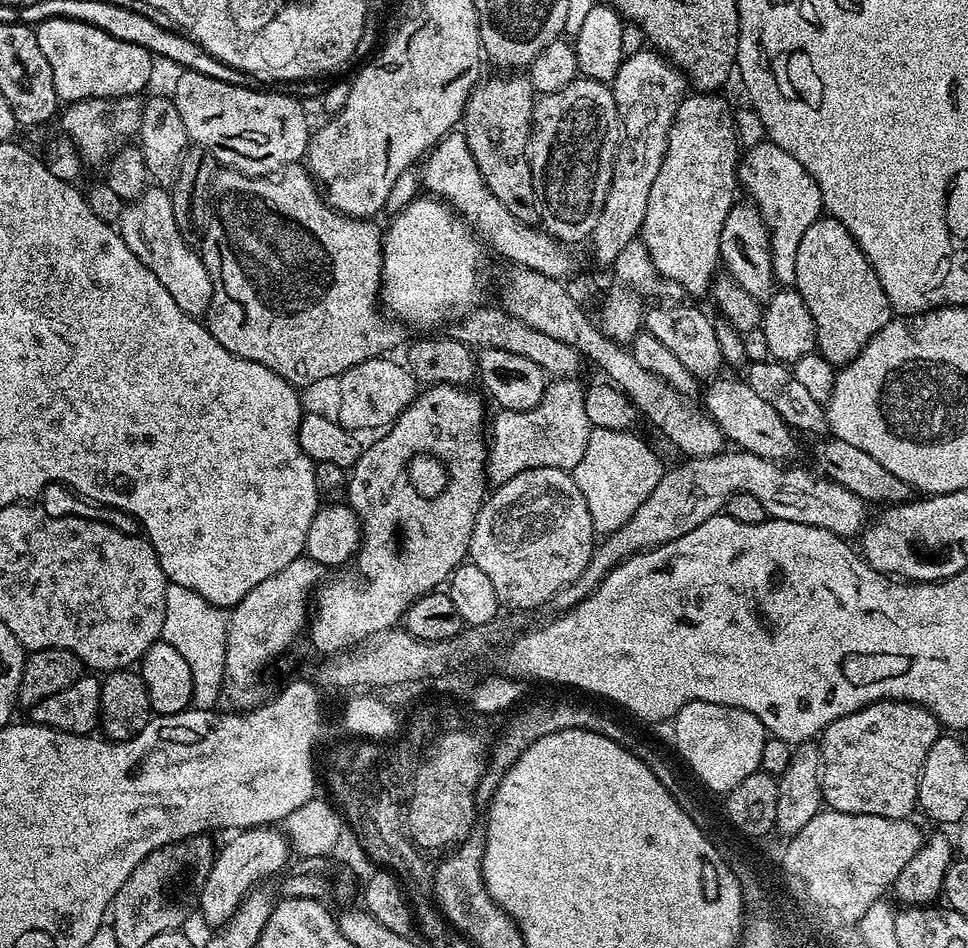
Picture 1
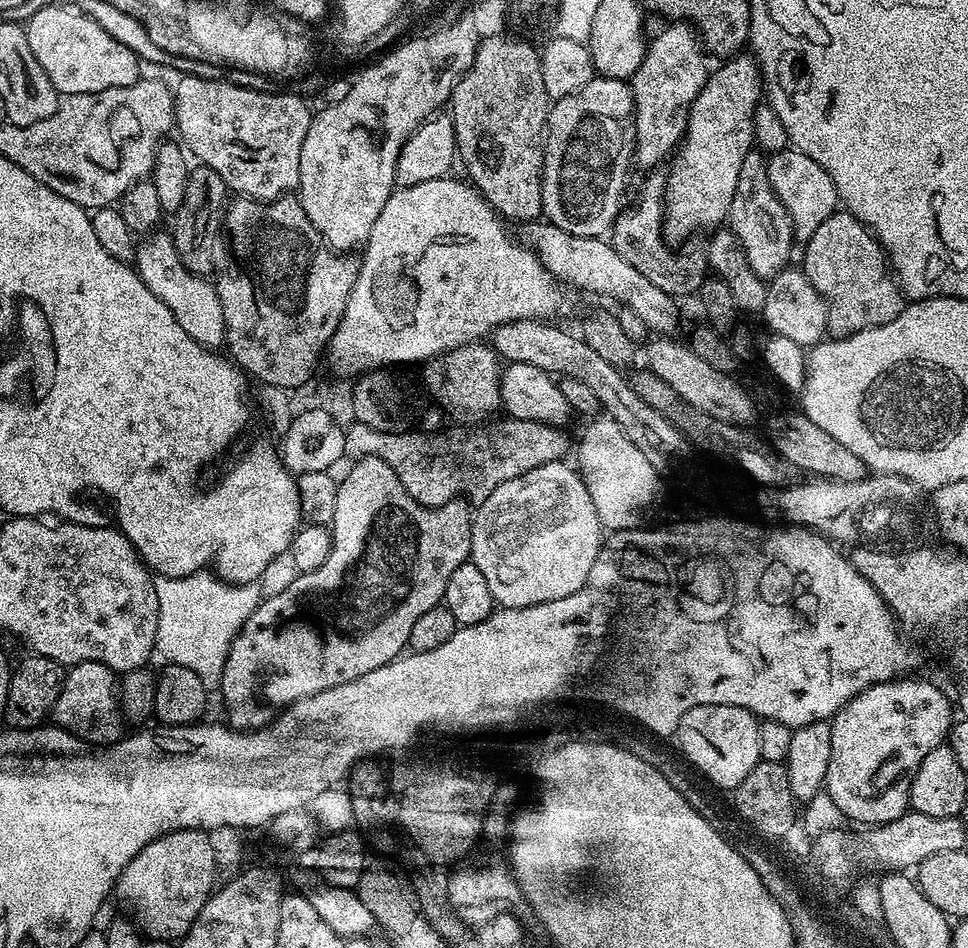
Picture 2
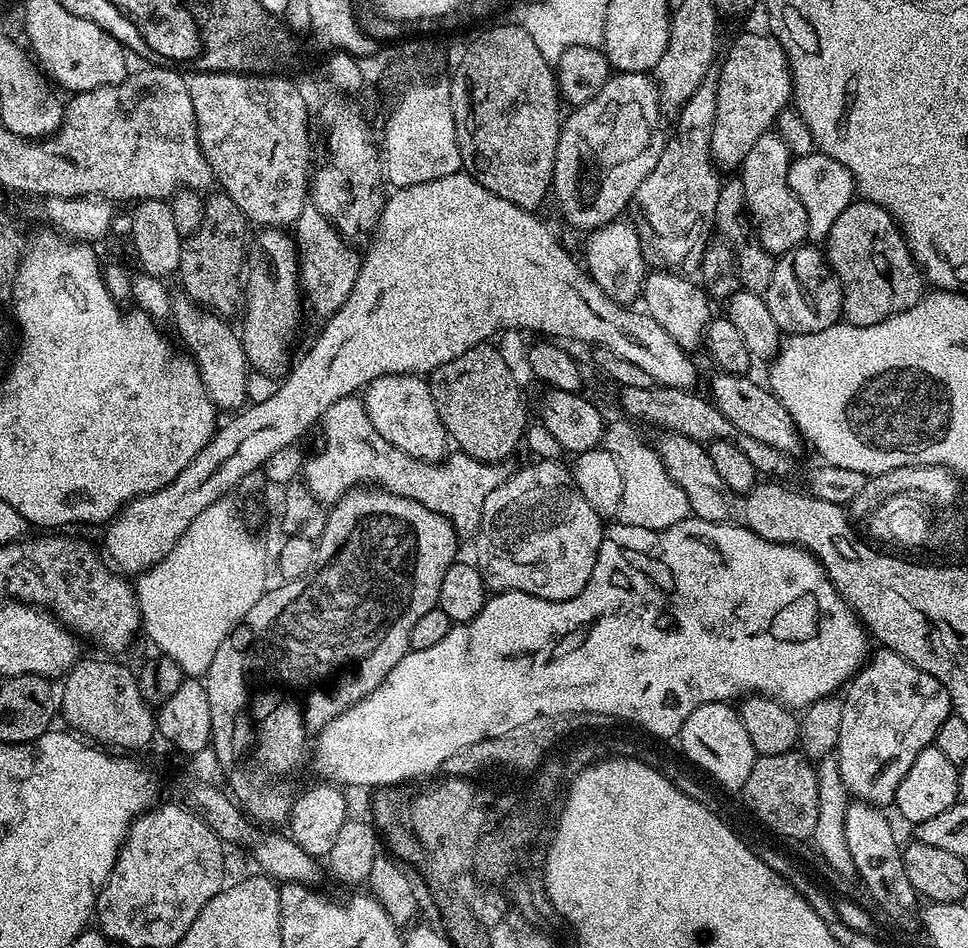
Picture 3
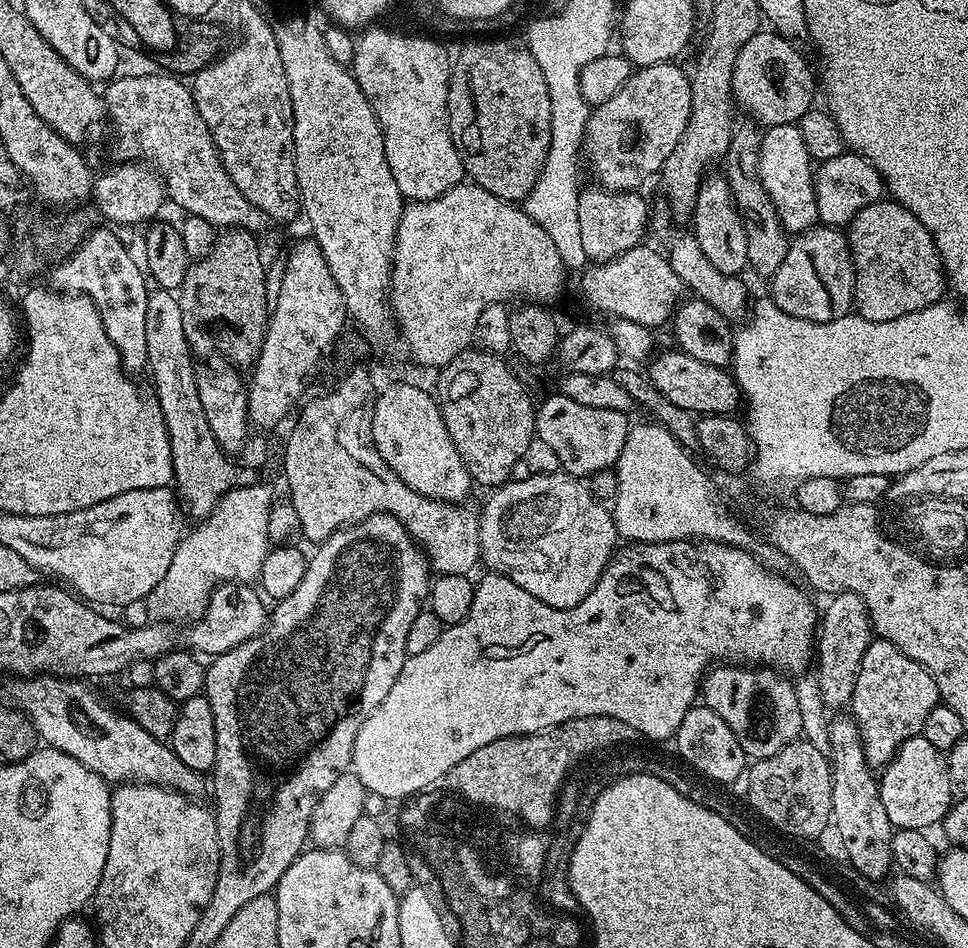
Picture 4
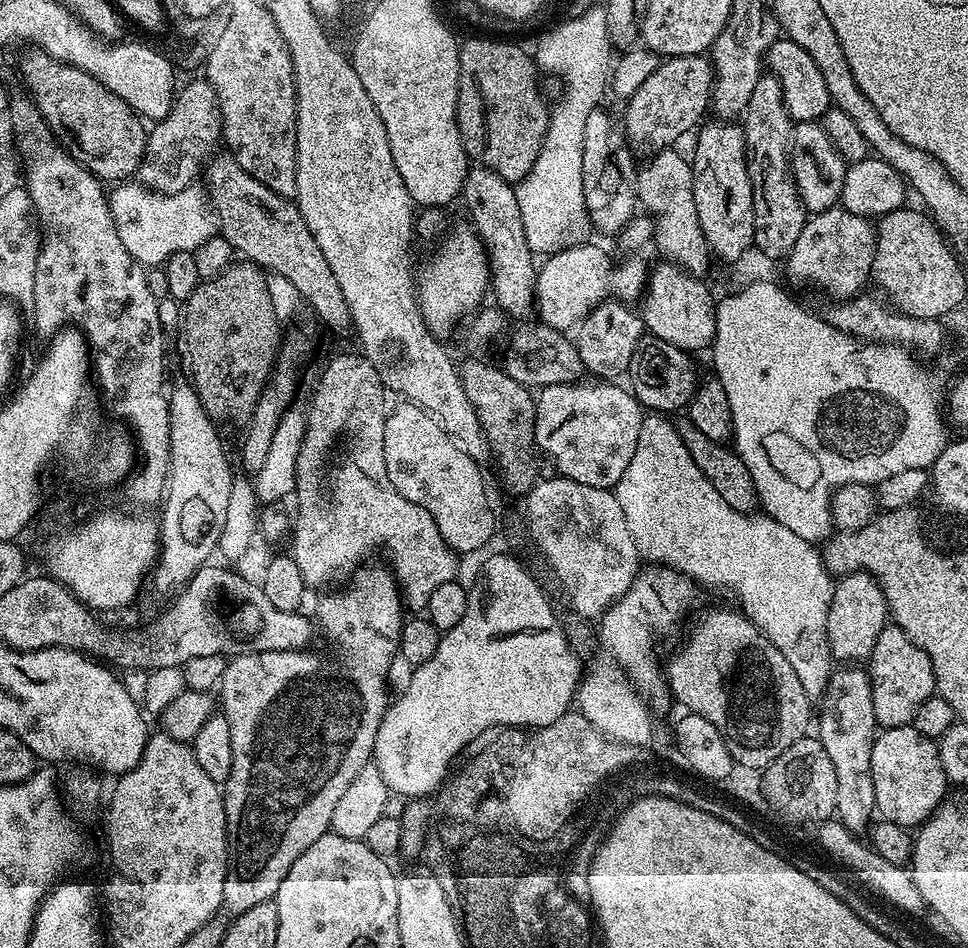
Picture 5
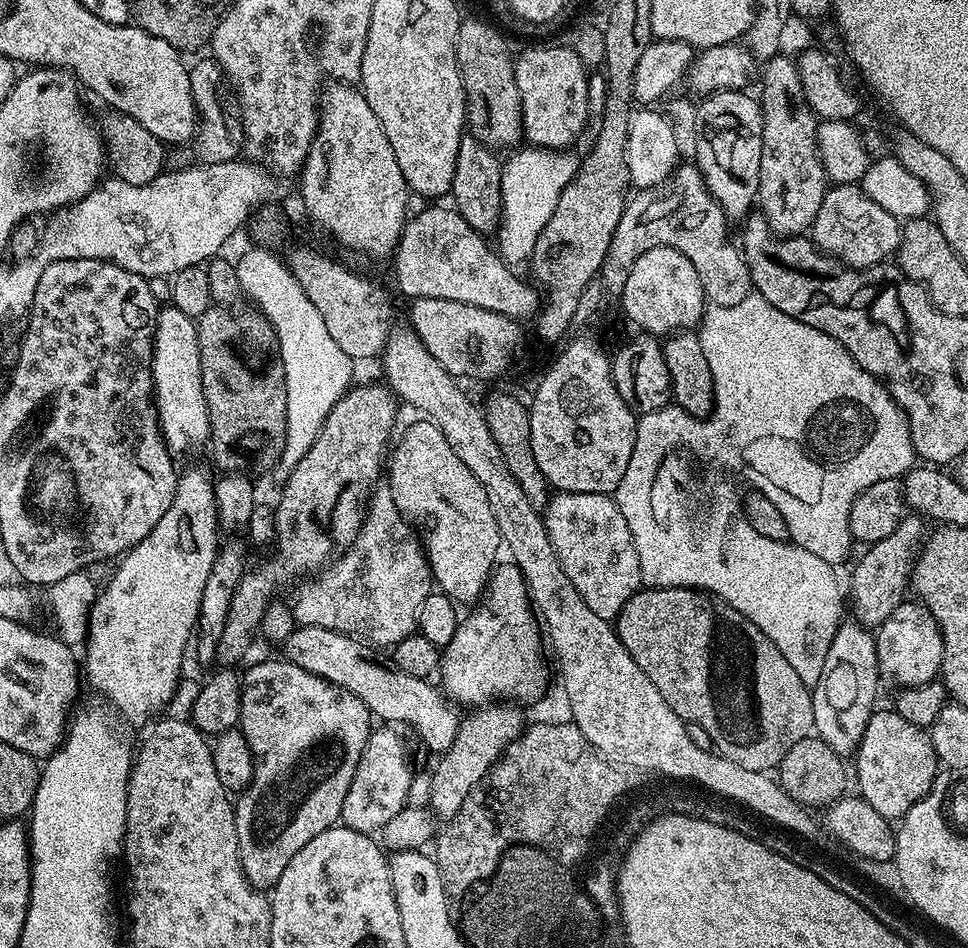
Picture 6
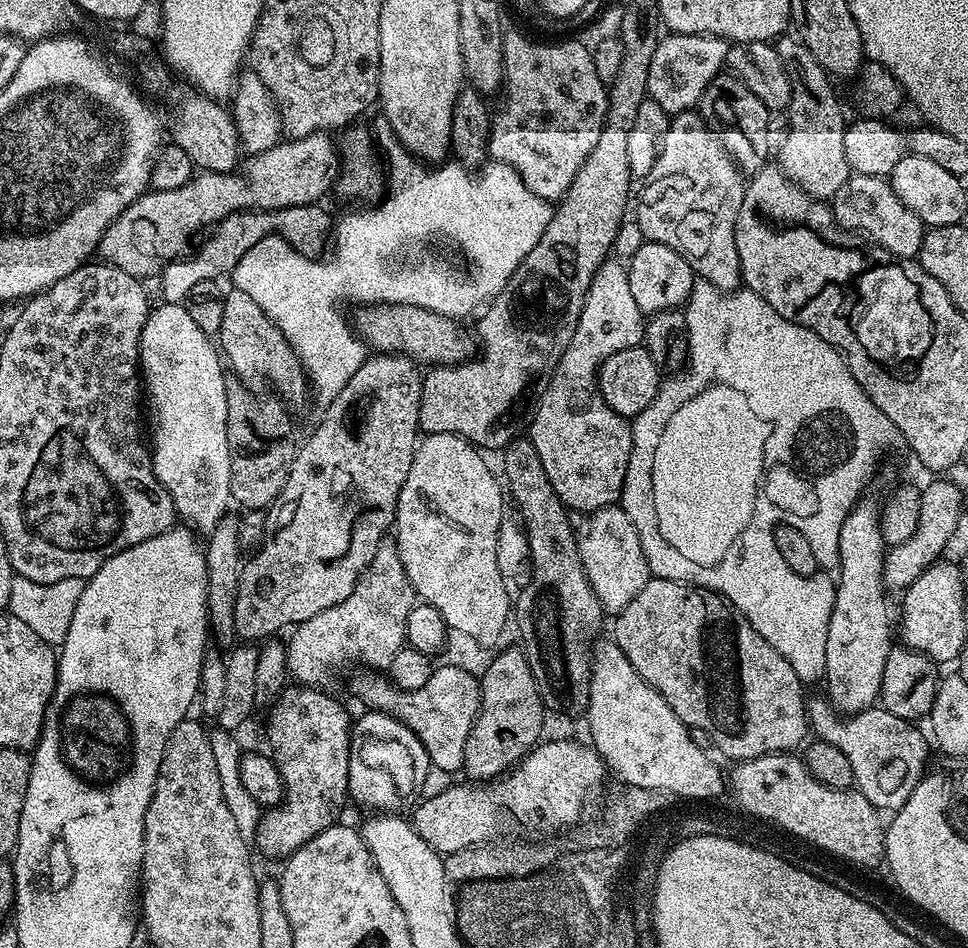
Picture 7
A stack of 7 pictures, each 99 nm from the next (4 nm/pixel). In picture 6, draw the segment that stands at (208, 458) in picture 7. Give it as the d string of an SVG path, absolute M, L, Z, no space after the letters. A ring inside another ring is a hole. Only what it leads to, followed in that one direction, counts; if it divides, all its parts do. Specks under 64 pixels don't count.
M171 306L161 307L156 318L156 330L152 334L152 395L156 405L156 417L160 432L164 435L164 445L169 452L179 454L191 448L200 448L209 443L212 423L208 417L206 398L202 390L202 362L196 333L196 320L182 314L182 310Z

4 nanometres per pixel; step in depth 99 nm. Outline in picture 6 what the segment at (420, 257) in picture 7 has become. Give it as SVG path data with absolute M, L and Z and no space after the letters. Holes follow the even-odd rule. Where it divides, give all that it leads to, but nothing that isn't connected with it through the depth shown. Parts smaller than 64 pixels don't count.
M525 147L525 152L516 150L509 160L503 161L502 174L502 206L498 237L498 252L509 265L515 266L531 257L534 246L538 242L538 234L542 234L542 226L550 222L550 214L554 214L554 206L558 206L558 198L562 190L574 178L580 169L580 160L572 157L568 150L550 148ZM252 246L241 260L235 261L235 265L241 293L253 300L249 301L275 330L278 355L284 364L286 430L284 446L274 469L275 475L284 478L302 458L306 458L306 450L314 446L330 410L353 383L354 361L334 343L334 338L330 338L330 330L326 330L326 322L322 322L314 302L306 298L306 290L302 290L298 278L294 278L287 263L276 255L275 251L263 246Z

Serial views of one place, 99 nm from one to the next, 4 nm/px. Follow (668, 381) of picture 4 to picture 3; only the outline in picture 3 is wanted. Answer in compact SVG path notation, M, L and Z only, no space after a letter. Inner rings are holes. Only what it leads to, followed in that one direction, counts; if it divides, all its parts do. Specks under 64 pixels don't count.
M728 372L716 374L712 380L711 402L719 412L726 414L726 418L730 418L738 432L750 434L750 438L766 442L766 446L774 446L774 450L785 454L798 451L800 444L802 445L802 437L796 428L794 418L790 418L790 414L774 393L763 383L755 384L750 377L748 374L732 376Z

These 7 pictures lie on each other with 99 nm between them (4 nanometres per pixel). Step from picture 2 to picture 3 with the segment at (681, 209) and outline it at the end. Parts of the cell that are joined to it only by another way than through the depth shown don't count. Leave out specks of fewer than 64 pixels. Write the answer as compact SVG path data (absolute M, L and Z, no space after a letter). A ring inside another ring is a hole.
M744 32L728 48L728 57L715 77L718 104L710 134L712 163L717 169L739 169L750 154L750 146L773 127L784 107L792 104L792 75L788 59L776 37L760 32Z

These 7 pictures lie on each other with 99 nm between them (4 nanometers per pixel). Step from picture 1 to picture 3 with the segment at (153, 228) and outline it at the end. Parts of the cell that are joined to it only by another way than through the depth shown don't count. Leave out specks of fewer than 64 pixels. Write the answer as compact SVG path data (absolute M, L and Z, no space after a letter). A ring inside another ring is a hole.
M178 296L172 303L172 323L186 349L196 363L207 394L221 411L237 411L247 401L248 372L250 368L241 346L239 333L230 328L228 322L213 312L203 312L199 305L184 296Z

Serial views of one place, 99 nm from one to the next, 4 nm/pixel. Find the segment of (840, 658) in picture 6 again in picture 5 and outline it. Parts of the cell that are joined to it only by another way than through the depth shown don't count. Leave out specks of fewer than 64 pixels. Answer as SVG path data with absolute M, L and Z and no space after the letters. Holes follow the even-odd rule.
M840 666L833 671L828 680L828 687L824 689L824 695L818 704L818 715L814 720L814 732L819 737L822 746L826 748L827 756L831 759L838 776L835 815L849 831L860 834L863 828L865 827L865 831L874 820L876 799L874 798L874 778L870 774L870 750L878 735L878 725L874 718L872 687L868 681L867 671L863 667Z

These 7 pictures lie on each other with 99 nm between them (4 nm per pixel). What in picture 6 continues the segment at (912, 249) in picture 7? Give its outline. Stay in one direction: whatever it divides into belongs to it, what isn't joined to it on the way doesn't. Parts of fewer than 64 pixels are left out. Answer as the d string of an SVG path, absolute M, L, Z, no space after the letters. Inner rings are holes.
M837 184L829 187L822 198L822 206L818 206L818 214L810 229L810 239L821 252L835 256L841 264L849 268L872 268L875 264L883 264L889 258L895 257L900 251L902 235L901 221L890 210L882 210L878 202L872 201L864 193L860 184Z

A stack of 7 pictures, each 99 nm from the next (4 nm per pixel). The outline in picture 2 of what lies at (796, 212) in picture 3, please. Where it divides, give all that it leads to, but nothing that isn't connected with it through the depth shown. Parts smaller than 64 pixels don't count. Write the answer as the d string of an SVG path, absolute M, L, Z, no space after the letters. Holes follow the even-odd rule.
M753 150L746 154L742 162L742 170L738 174L738 190L734 190L734 202L730 202L727 227L738 238L742 250L746 254L746 262L750 262L750 270L758 274L765 282L773 280L778 273L789 267L794 249L794 226L786 206L774 194L768 177L768 162L765 153Z

